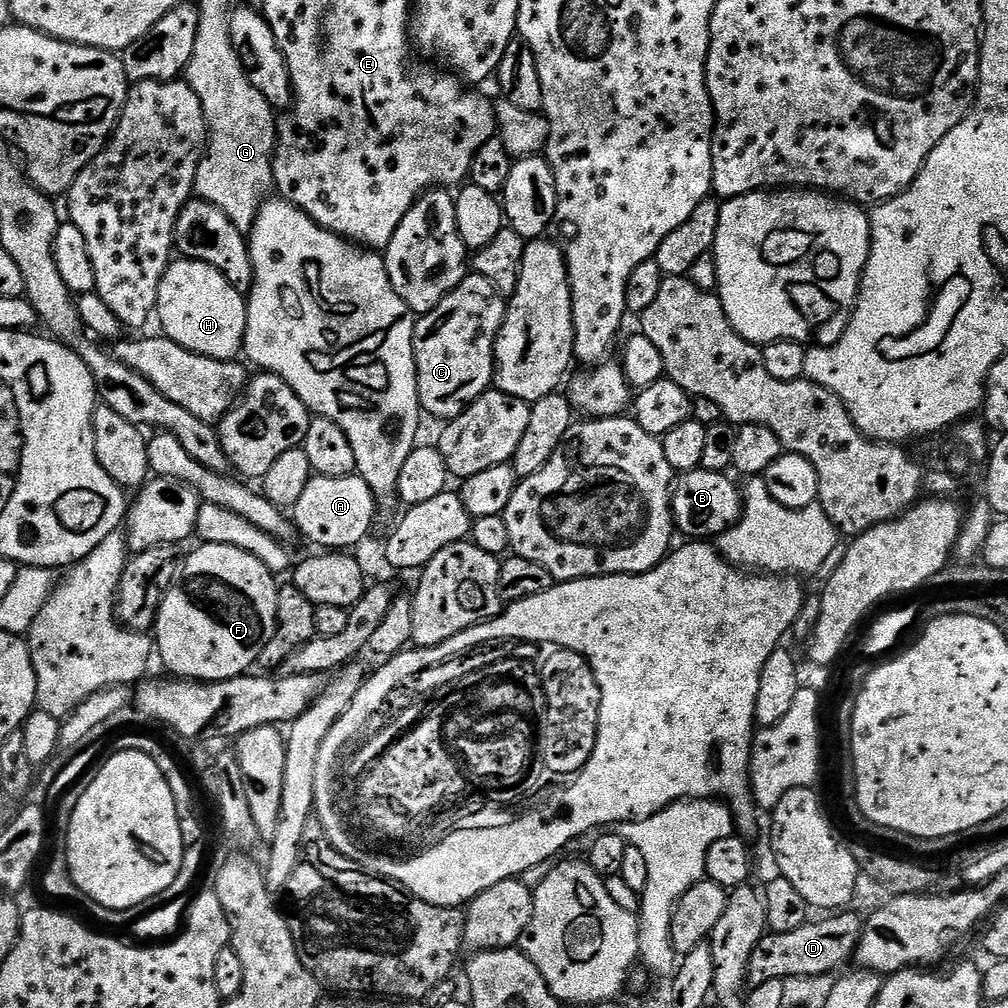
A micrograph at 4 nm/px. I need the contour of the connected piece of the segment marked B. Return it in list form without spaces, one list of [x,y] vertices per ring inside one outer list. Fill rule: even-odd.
[[[696,468],[693,472],[682,472],[675,477],[672,490],[672,522],[677,533],[684,538],[695,538],[704,542],[717,538],[730,530],[744,514],[742,488],[731,480],[731,475]]]

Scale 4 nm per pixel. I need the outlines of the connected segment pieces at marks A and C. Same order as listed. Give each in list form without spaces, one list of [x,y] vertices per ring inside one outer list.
[[[353,474],[342,478],[326,478],[325,476],[313,475],[310,482],[306,482],[306,490],[302,498],[290,510],[291,519],[294,521],[294,528],[300,532],[312,544],[317,544],[320,550],[352,550],[355,544],[360,544],[368,536],[372,523],[376,520],[376,507],[378,501],[376,495],[370,490],[370,486],[359,476]]]
[[[475,274],[465,275],[464,281],[448,292],[434,310],[423,313],[417,319],[414,334],[414,358],[416,359],[416,377],[418,378],[418,398],[425,413],[437,416],[440,422],[453,420],[468,409],[482,393],[489,391],[494,384],[496,367],[496,336],[504,321],[505,297],[501,296],[486,278]]]

